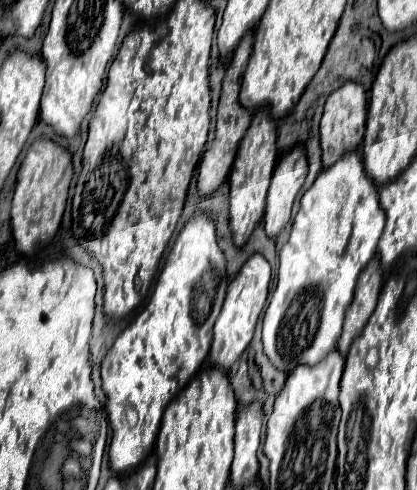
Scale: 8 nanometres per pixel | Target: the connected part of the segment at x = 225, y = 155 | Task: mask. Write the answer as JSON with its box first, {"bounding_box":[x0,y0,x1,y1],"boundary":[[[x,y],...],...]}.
{"bounding_box":[198,32,254,196],"boundary":[[[248,32],[240,46],[236,48],[234,56],[232,56],[232,62],[226,70],[226,76],[224,76],[224,84],[222,84],[222,96],[220,96],[220,104],[218,104],[218,120],[216,120],[216,136],[214,136],[214,142],[212,146],[202,154],[202,160],[198,164],[198,192],[200,196],[210,196],[212,192],[216,192],[220,188],[220,184],[226,180],[230,168],[232,168],[232,162],[236,158],[236,152],[238,152],[238,144],[242,140],[242,136],[246,134],[250,122],[252,122],[252,112],[248,112],[240,102],[238,102],[238,94],[240,94],[240,86],[242,86],[242,76],[244,76],[244,70],[248,66],[248,58],[252,54],[252,44],[254,44],[254,34]]]}

